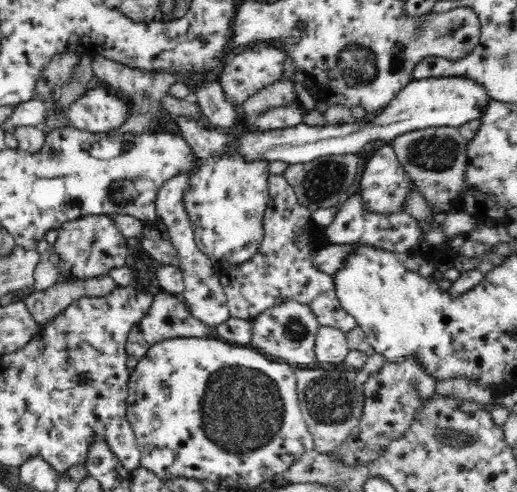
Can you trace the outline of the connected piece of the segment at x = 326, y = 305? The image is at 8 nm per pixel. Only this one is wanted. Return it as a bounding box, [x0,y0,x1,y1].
[214,174,357,332]

